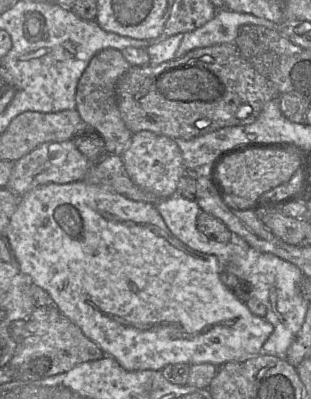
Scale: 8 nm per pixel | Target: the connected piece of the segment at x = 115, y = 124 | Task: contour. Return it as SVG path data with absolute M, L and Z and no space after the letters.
M114 48L103 49L92 57L77 84L76 110L84 126L96 130L102 136L107 154L121 155L132 137L121 117L116 97L116 84L131 66L121 51Z

